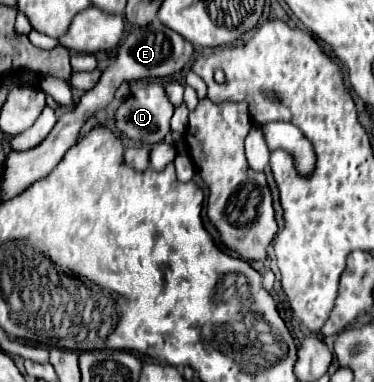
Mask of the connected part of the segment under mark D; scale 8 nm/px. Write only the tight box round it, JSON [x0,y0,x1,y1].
[115,81,173,145]

